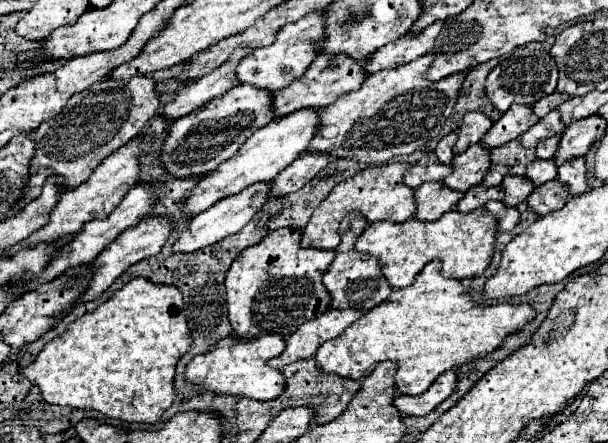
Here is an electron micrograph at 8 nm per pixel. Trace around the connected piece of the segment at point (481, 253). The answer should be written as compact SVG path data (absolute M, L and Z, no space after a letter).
M484 207L462 213L462 211L448 211L438 221L420 221L420 219L408 219L402 223L370 223L366 231L358 237L356 249L378 255L386 279L392 283L392 287L408 287L414 277L424 269L426 263L432 259L442 259L444 277L480 277L486 267L492 261L494 255L494 243L496 243L496 217L490 215Z

